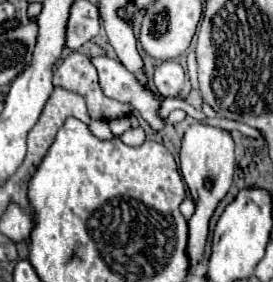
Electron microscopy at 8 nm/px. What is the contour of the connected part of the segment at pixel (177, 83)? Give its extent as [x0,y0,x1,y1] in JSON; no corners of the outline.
[154,61,186,97]

